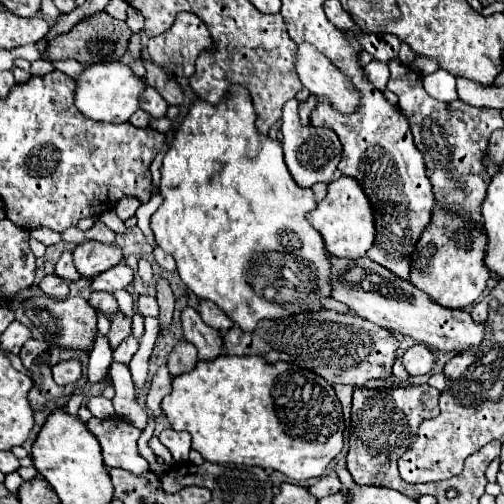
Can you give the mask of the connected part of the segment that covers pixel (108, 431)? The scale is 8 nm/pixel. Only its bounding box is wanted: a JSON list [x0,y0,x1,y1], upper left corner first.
[88,417,148,475]

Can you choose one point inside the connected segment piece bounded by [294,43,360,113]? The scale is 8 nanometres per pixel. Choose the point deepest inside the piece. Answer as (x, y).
(318, 75)

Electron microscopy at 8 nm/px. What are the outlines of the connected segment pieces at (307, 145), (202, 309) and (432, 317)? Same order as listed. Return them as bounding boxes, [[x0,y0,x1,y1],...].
[[282,99,342,187],[198,301,234,331],[330,257,484,351]]

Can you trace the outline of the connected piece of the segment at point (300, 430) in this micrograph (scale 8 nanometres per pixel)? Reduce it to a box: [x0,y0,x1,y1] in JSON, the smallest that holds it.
[162,355,344,481]

